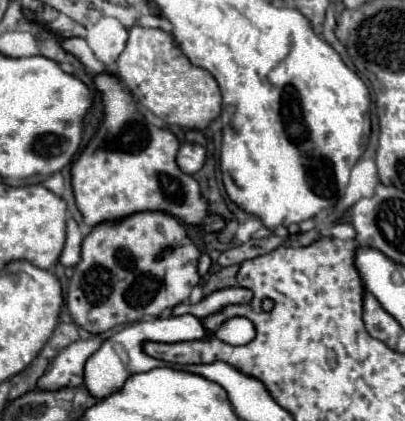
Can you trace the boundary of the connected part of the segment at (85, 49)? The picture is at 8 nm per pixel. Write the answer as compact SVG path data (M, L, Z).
M80 37L66 39L66 41L62 41L62 47L64 47L66 51L70 51L72 55L76 55L76 57L84 63L84 67L90 69L90 73L94 73L94 75L100 75L100 73L112 73L112 75L116 75L114 71L110 71L104 63L100 63L100 61L94 57L92 49L88 47L88 43L86 43L84 39L80 39Z

